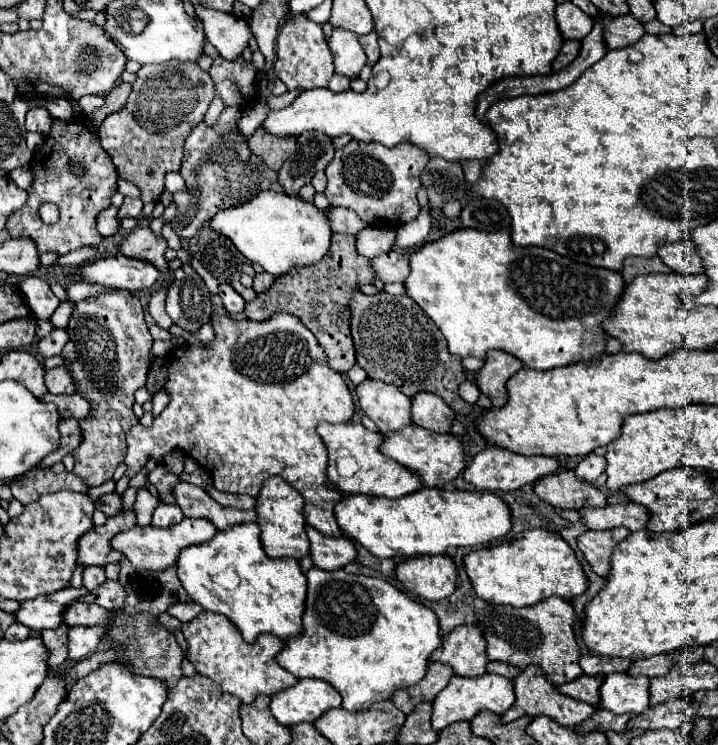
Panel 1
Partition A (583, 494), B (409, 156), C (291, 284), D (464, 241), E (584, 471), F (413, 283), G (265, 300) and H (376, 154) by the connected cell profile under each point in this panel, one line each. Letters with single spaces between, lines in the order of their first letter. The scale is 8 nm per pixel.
A
B H
C G
D F
E

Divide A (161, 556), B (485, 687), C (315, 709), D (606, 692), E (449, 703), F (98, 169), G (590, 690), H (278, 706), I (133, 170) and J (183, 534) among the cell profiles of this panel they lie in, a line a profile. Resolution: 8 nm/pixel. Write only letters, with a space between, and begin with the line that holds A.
A J
B E
C H
D
F
G
I

